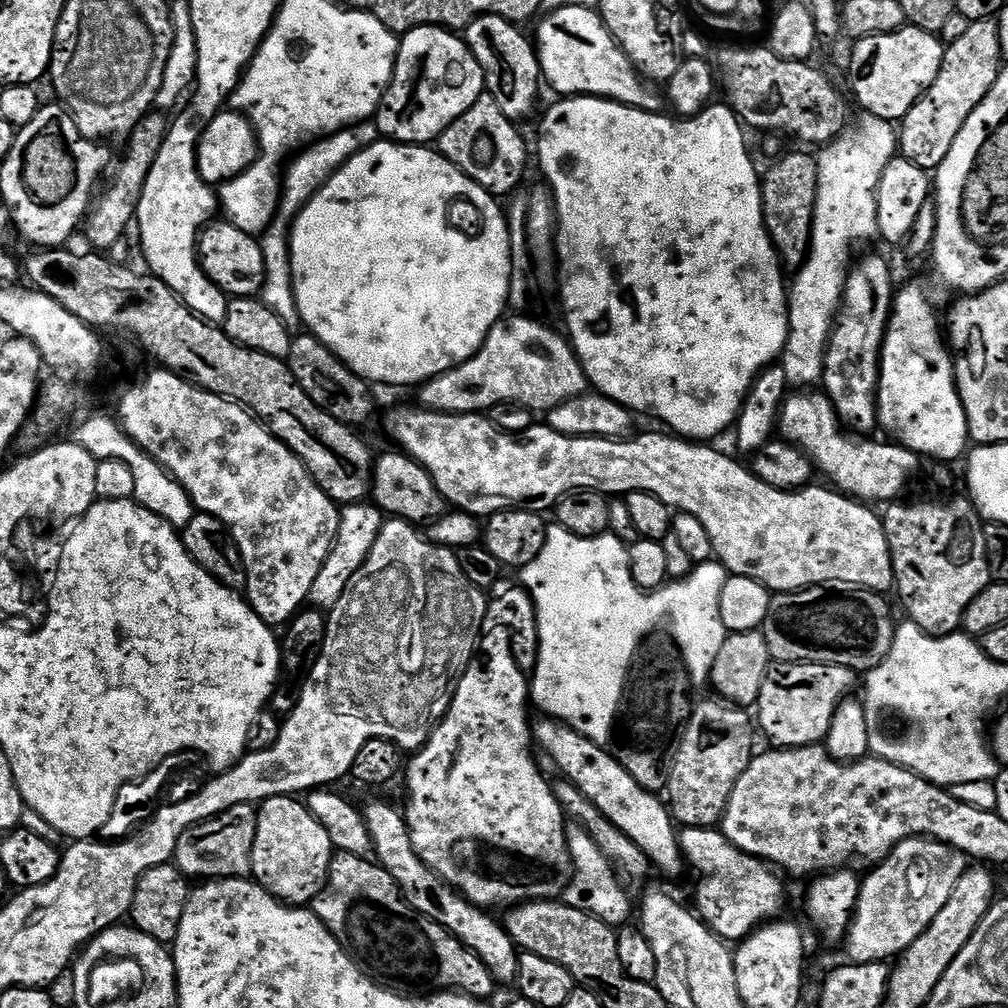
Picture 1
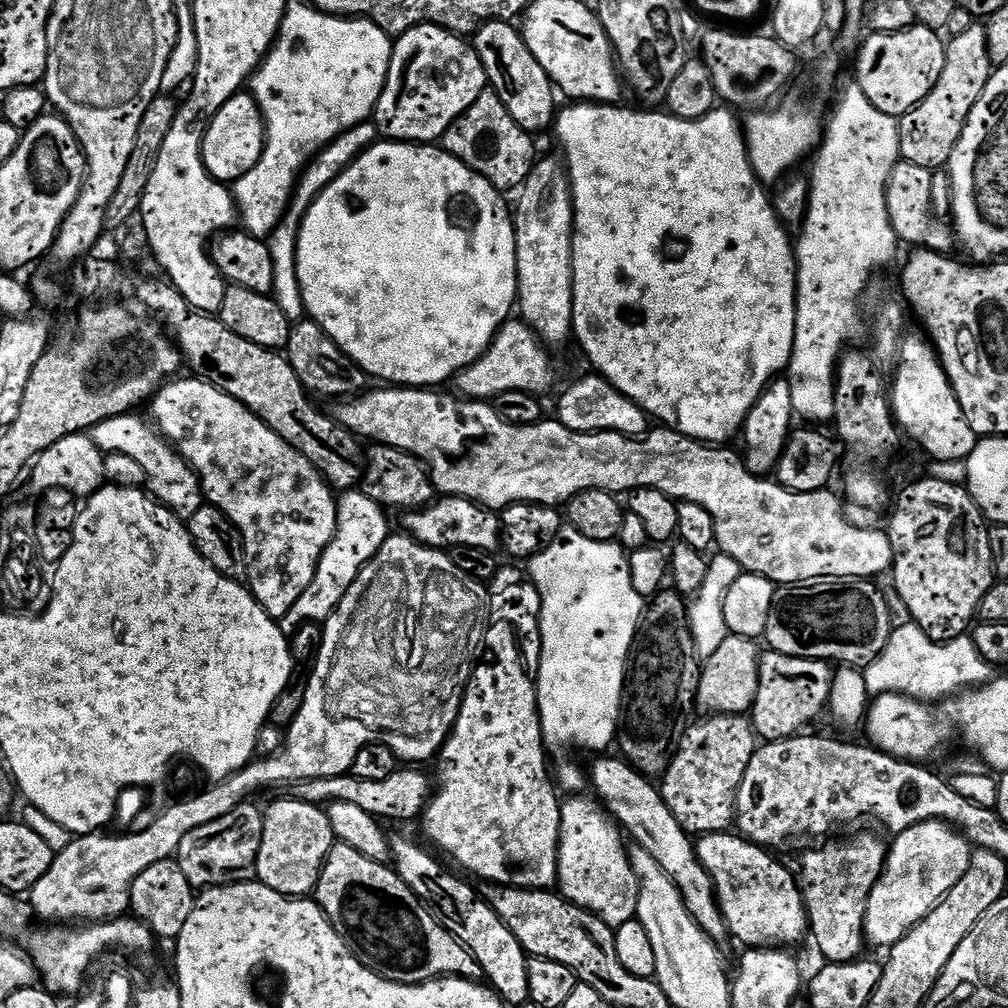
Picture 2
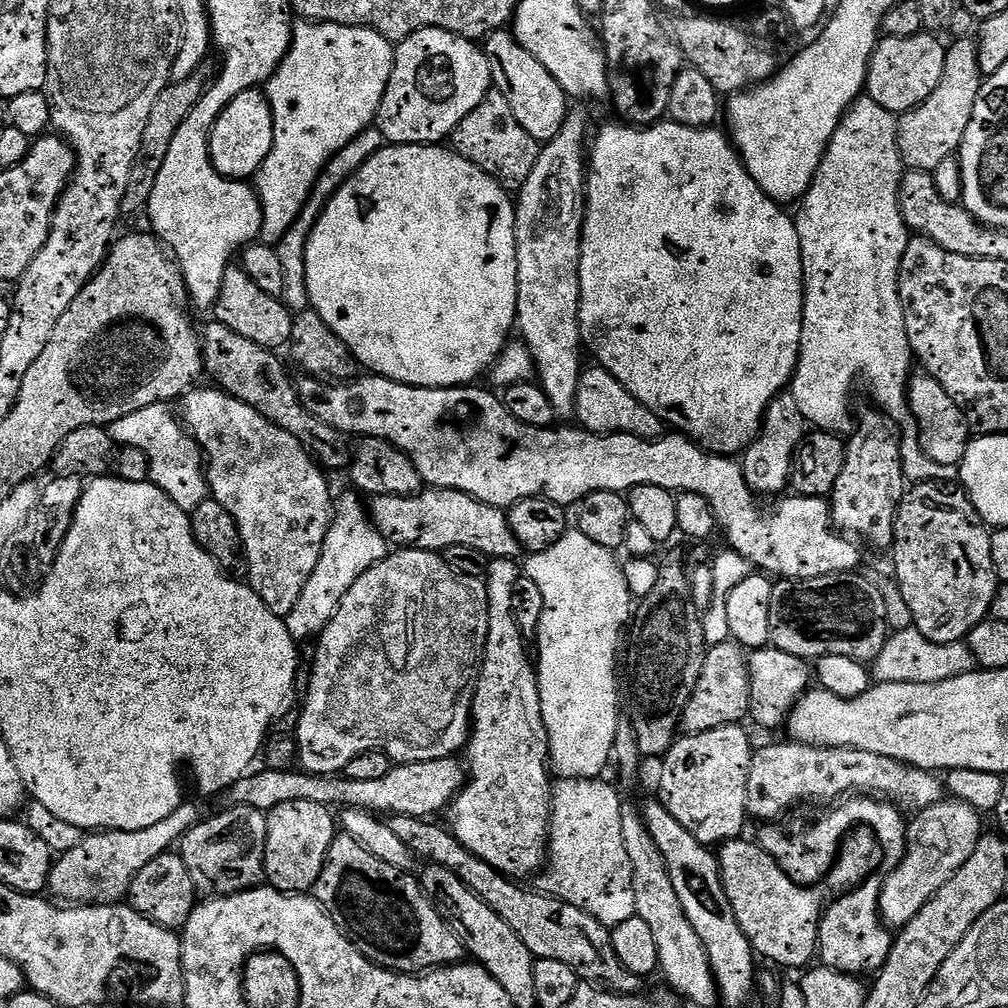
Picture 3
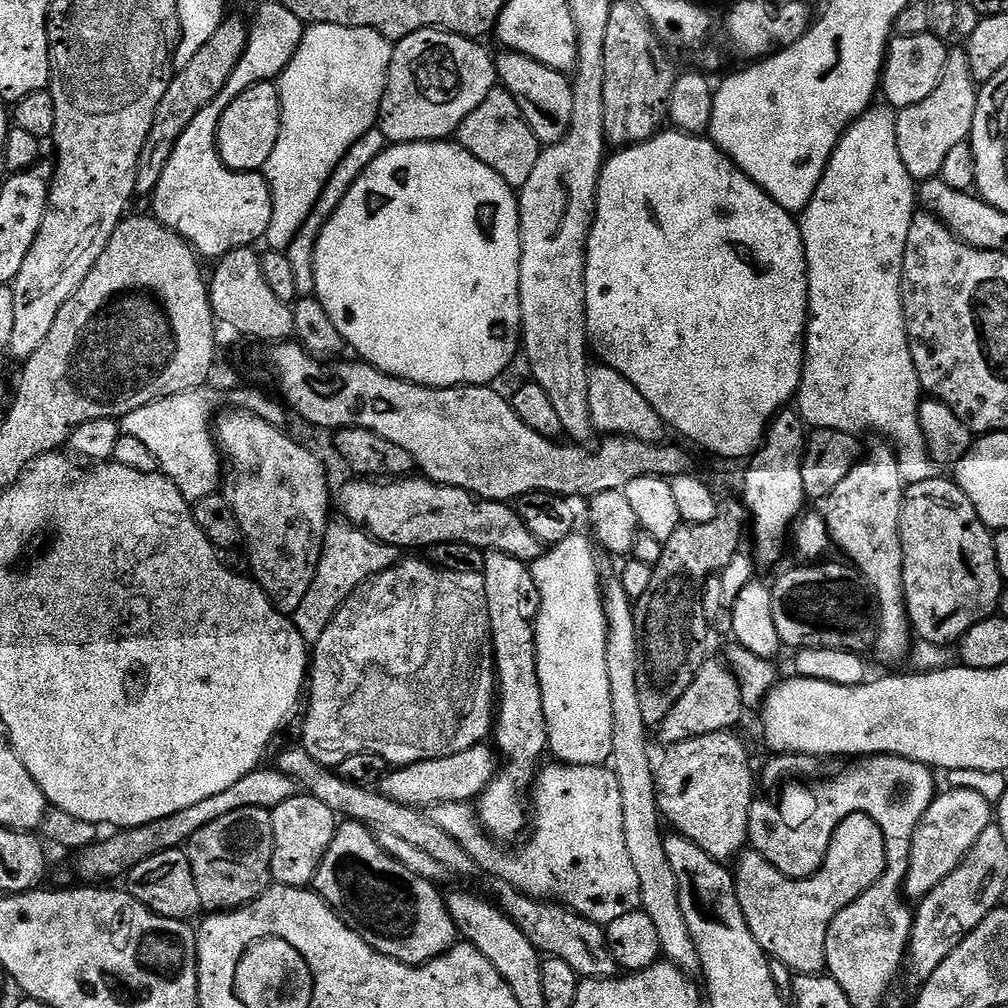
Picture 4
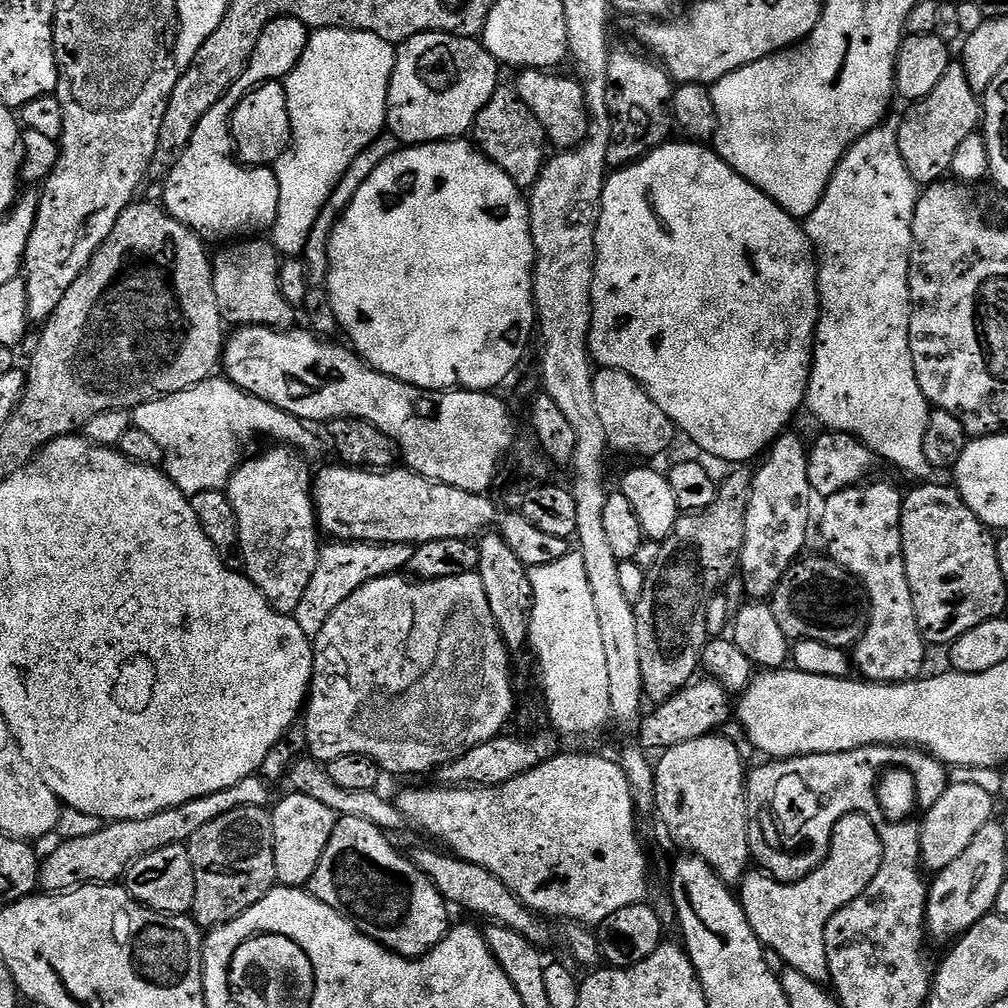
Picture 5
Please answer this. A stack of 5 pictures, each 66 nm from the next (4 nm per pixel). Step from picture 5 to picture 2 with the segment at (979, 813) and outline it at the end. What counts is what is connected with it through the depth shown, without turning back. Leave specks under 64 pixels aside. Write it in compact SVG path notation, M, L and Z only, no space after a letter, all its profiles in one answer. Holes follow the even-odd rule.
M939 820L922 822L918 826L910 826L910 830L899 833L896 840L886 852L884 869L878 882L870 890L864 934L869 945L877 944L881 950L887 950L898 943L904 935L930 910L946 898L950 890L954 890L958 878L970 870L970 862L974 851L964 833Z

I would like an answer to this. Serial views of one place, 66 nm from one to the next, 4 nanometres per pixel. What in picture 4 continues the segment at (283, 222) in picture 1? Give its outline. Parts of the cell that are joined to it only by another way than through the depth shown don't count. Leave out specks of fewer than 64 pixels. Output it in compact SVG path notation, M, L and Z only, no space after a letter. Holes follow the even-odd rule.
M379 127L371 128L344 155L342 162L338 162L338 166L334 170L332 177L326 182L318 202L314 202L314 210L310 214L310 218L306 218L306 222L302 222L302 230L298 230L294 242L288 247L286 253L288 265L292 267L292 280L295 282L297 293L300 296L311 296L316 290L314 286L314 250L316 249L318 238L322 234L322 226L326 226L326 222L332 217L334 210L338 210L342 198L346 198L350 186L354 186L354 182L358 182L358 178L364 173L366 166L370 166L370 162L374 162L374 158L378 158L378 154L382 154L384 149L389 147L389 144L390 141L380 133Z

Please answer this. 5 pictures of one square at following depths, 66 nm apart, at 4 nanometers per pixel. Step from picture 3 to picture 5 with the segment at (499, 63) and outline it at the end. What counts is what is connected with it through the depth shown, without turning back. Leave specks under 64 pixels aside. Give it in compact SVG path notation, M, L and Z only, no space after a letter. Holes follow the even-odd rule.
M524 70L514 81L514 87L522 102L530 106L530 110L544 127L544 134L553 149L567 150L577 148L588 133L588 111L584 98L584 87L579 79L568 76L555 76L552 70Z

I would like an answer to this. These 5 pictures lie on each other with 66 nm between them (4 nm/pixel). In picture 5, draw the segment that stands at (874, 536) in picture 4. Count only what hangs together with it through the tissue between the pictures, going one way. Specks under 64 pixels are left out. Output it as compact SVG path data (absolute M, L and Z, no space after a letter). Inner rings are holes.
M861 482L854 488L847 488L842 490L838 494L827 497L823 501L824 513L819 513L818 524L820 520L820 536L824 539L824 544L828 547L827 555L831 559L835 560L836 563L841 564L847 572L852 573L860 584L864 588L864 591L868 593L868 625L866 630L862 634L862 638L856 645L851 649L850 660L854 665L863 679L874 683L874 684L902 684L906 680L915 680L925 671L924 668L924 648L926 649L926 641L923 634L918 630L918 618L914 614L914 598L910 594L910 582L906 578L906 562L904 561L904 551L902 550L902 530L900 529L900 519L904 513L904 496L902 492L899 492L892 484L868 484L869 482Z

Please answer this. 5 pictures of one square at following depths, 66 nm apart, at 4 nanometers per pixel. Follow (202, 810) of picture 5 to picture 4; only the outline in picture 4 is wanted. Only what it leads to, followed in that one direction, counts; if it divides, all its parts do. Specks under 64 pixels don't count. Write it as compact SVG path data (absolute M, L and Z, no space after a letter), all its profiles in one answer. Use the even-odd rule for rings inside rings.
M261 766L254 769L246 778L239 782L234 782L227 790L222 790L222 794L214 794L210 798L205 798L202 802L197 802L186 810L182 810L173 816L162 818L158 822L143 824L140 828L129 828L127 830L116 830L105 838L97 839L87 848L81 848L75 853L76 872L84 882L116 882L125 874L131 872L132 867L140 864L146 858L150 858L159 852L165 852L171 848L178 848L187 845L188 839L202 826L210 826L210 822L218 822L218 818L223 818L226 814L234 814L234 810L246 810L247 808L273 809L282 806L290 798L298 795L296 784L286 774L282 774L274 766Z

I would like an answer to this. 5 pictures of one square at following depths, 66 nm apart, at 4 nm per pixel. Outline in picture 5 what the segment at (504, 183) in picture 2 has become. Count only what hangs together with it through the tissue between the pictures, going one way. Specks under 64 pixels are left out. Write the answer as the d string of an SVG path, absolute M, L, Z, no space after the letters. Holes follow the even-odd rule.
M497 87L496 93L482 106L480 113L476 115L476 122L472 126L471 135L474 143L484 155L491 158L521 190L530 190L538 182L540 172L544 169L546 155L546 137L544 127L538 122L538 118L522 102L522 98L515 87Z

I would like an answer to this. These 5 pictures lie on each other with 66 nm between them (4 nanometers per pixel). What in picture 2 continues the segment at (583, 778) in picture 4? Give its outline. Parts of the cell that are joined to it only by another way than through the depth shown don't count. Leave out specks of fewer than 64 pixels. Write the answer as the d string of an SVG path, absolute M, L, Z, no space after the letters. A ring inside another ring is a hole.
M576 794L560 805L558 892L615 930L636 919L640 883L628 860L628 848L620 841L621 829L599 799L589 796Z

